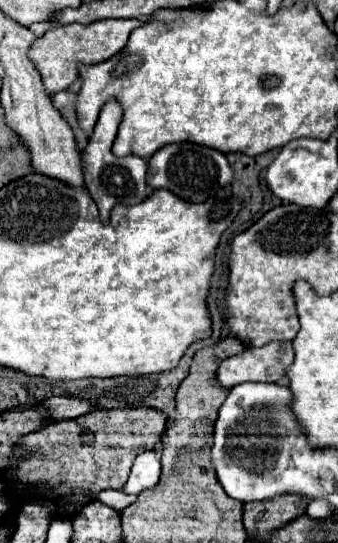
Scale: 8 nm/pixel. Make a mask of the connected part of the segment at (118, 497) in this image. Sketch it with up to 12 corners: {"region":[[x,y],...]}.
{"region":[[112,489],[98,493],[96,499],[122,511],[136,497]]}

